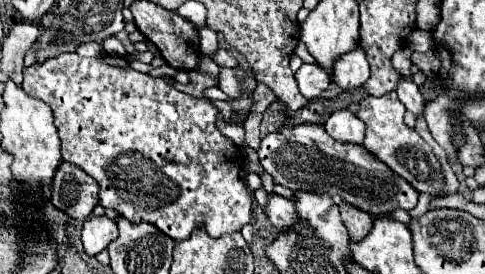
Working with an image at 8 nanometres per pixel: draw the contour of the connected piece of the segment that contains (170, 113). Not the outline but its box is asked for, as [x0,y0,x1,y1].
[23,53,253,241]

